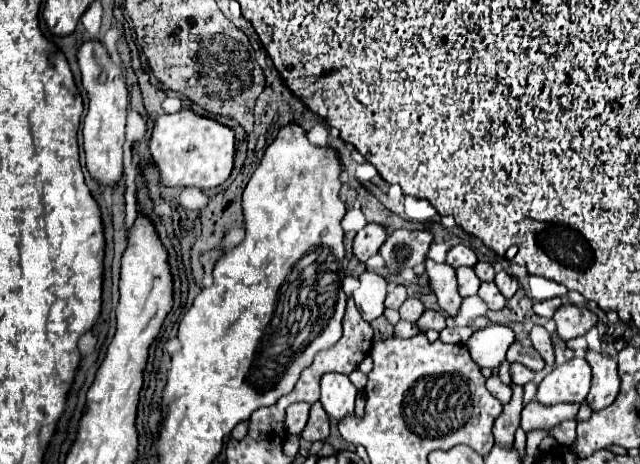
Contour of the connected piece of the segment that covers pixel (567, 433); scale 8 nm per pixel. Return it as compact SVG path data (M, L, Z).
M575 420L559 424L559 426L555 426L555 430L551 430L551 436L563 446L571 446L575 442L575 424L577 424Z

